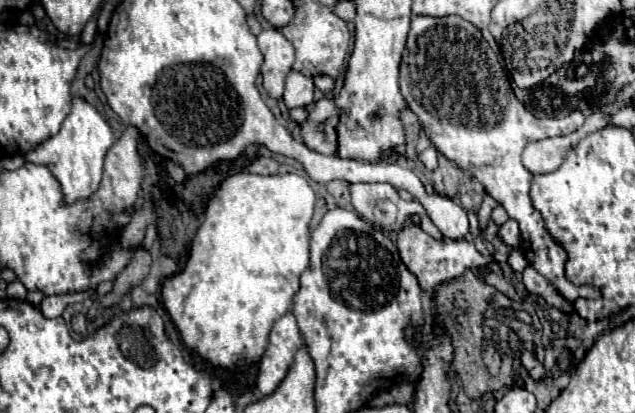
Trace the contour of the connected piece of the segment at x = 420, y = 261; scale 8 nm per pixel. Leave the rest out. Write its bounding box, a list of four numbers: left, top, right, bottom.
[397,227,489,291]

